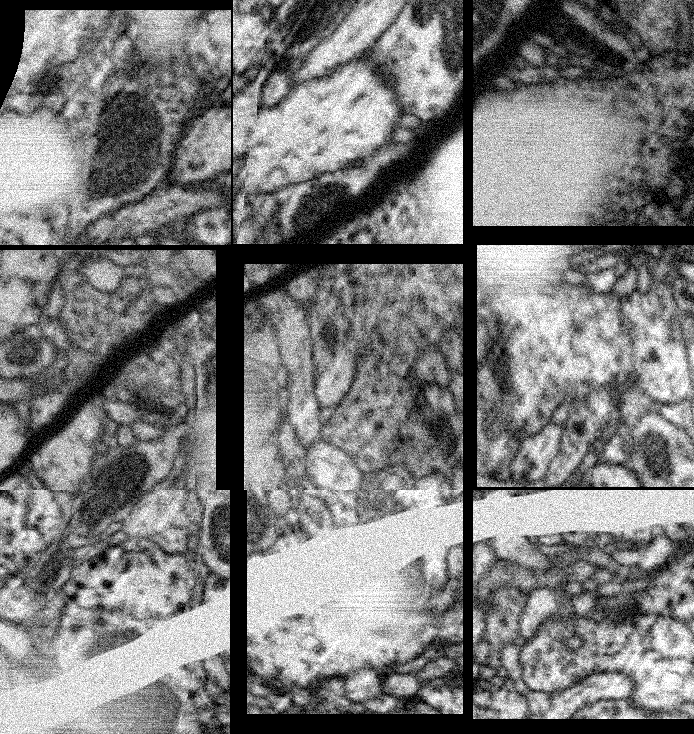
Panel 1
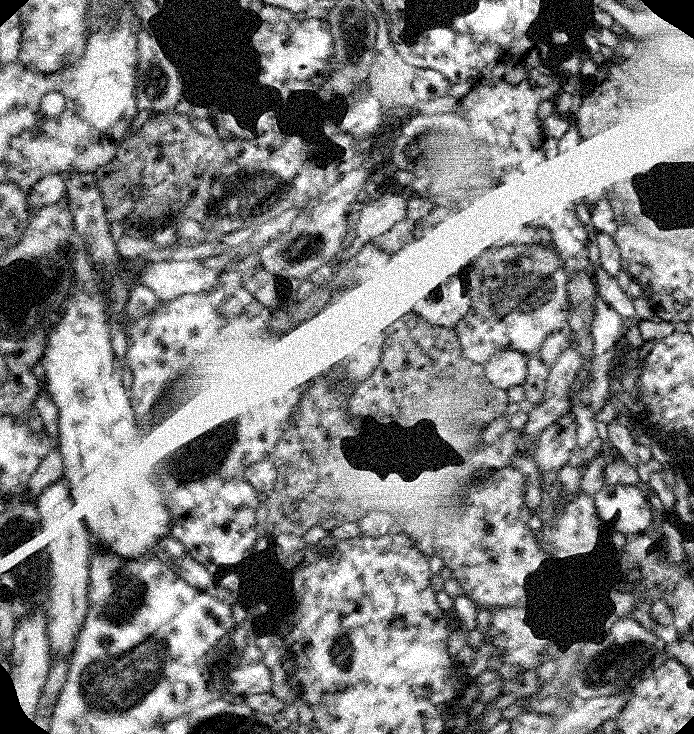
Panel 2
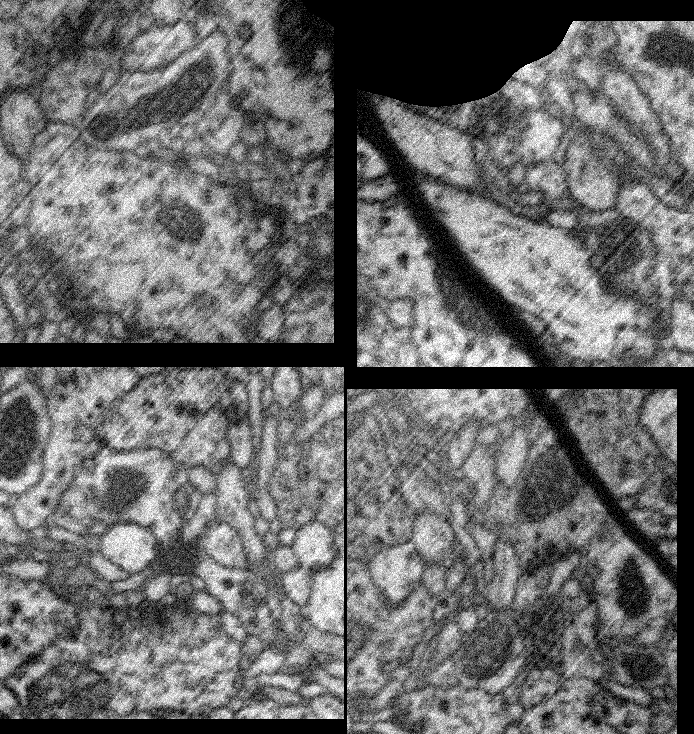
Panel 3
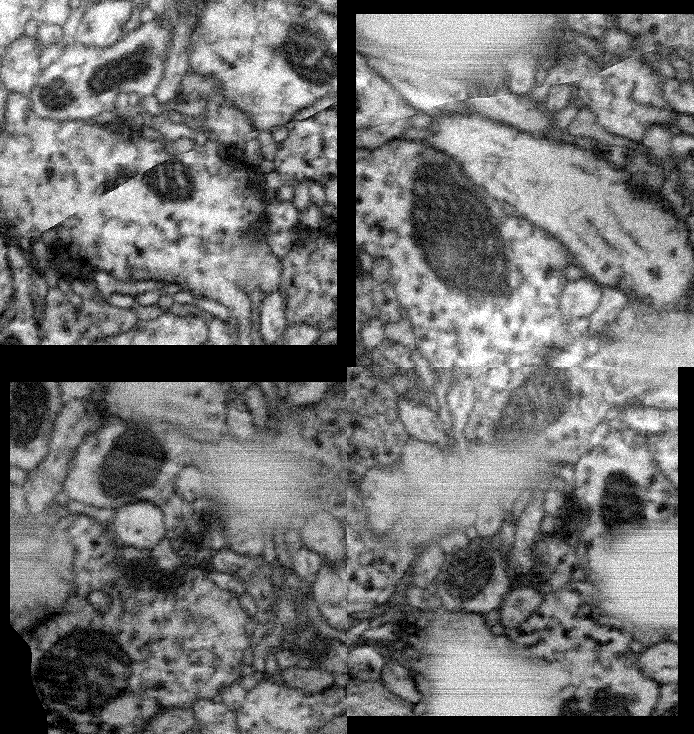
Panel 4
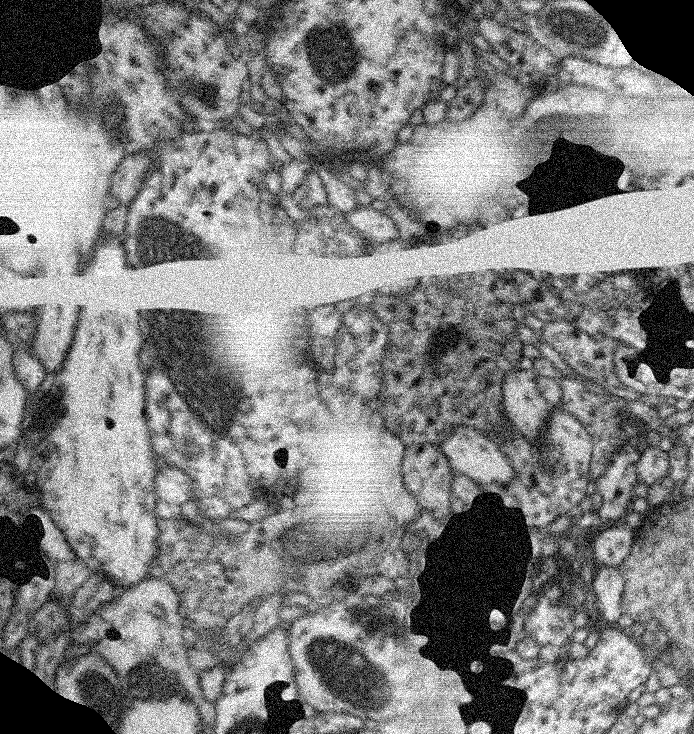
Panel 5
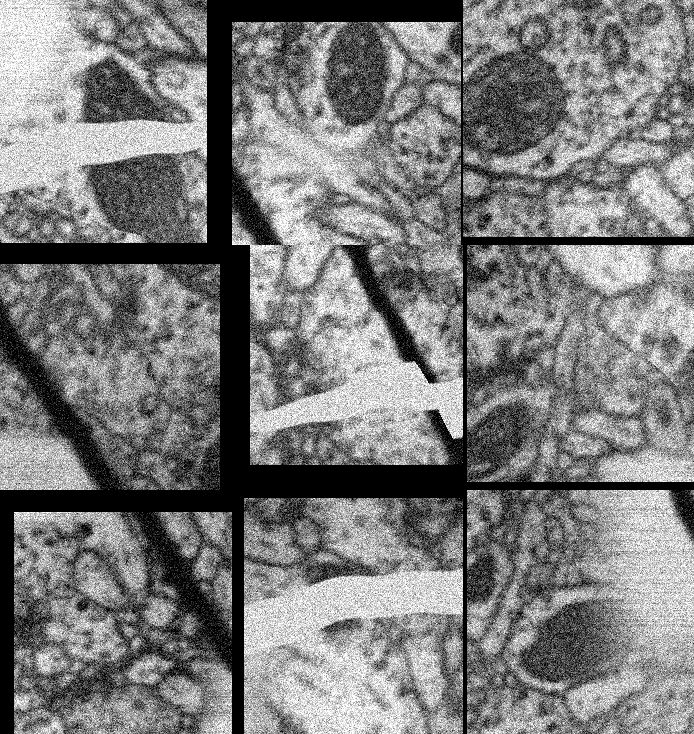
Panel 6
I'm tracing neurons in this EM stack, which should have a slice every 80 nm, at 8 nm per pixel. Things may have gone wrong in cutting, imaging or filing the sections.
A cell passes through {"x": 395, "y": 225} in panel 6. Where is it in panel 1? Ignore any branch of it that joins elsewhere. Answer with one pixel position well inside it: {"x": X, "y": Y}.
{"x": 15, "y": 602}

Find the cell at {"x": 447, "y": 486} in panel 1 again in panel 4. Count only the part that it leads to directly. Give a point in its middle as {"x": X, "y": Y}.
{"x": 322, "y": 532}

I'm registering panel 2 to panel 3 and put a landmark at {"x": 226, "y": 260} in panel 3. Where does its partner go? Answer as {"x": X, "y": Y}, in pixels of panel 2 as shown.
{"x": 347, "y": 596}

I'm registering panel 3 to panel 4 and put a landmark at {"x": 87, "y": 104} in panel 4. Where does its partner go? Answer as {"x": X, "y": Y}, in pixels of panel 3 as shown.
{"x": 132, "y": 134}

